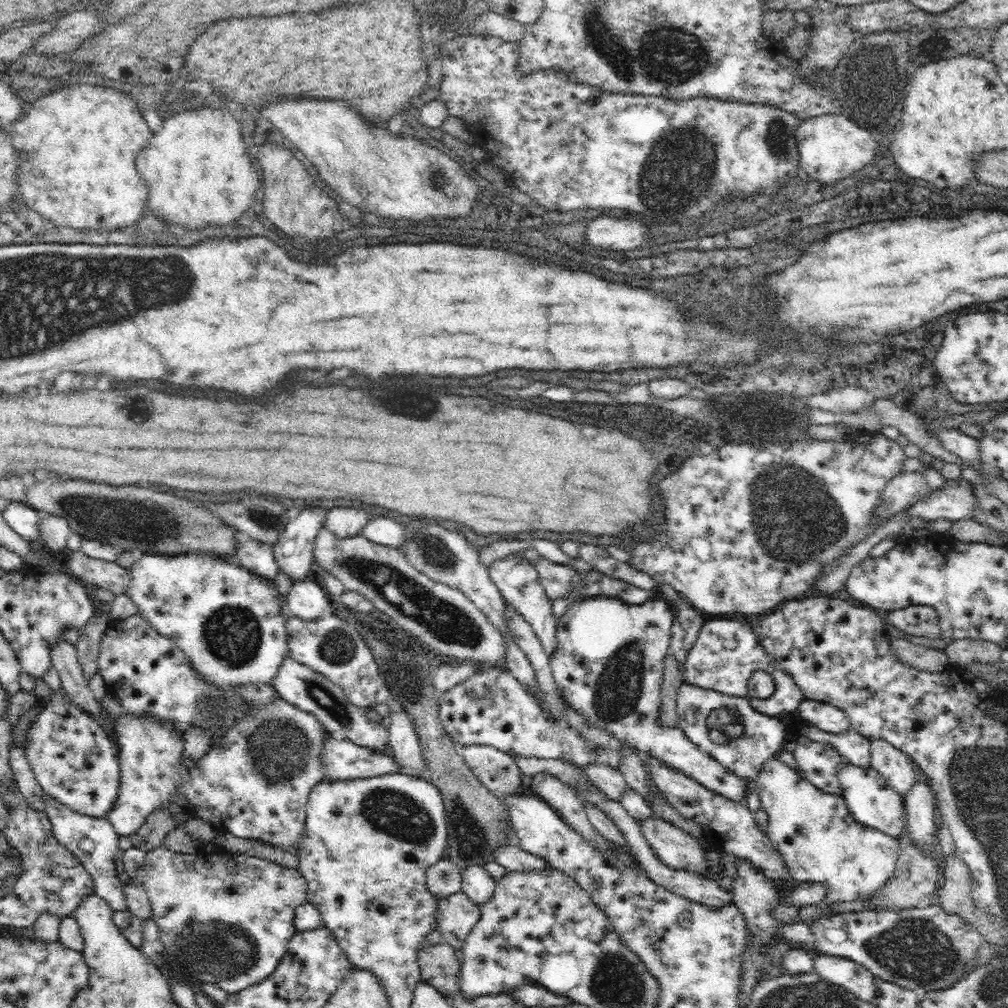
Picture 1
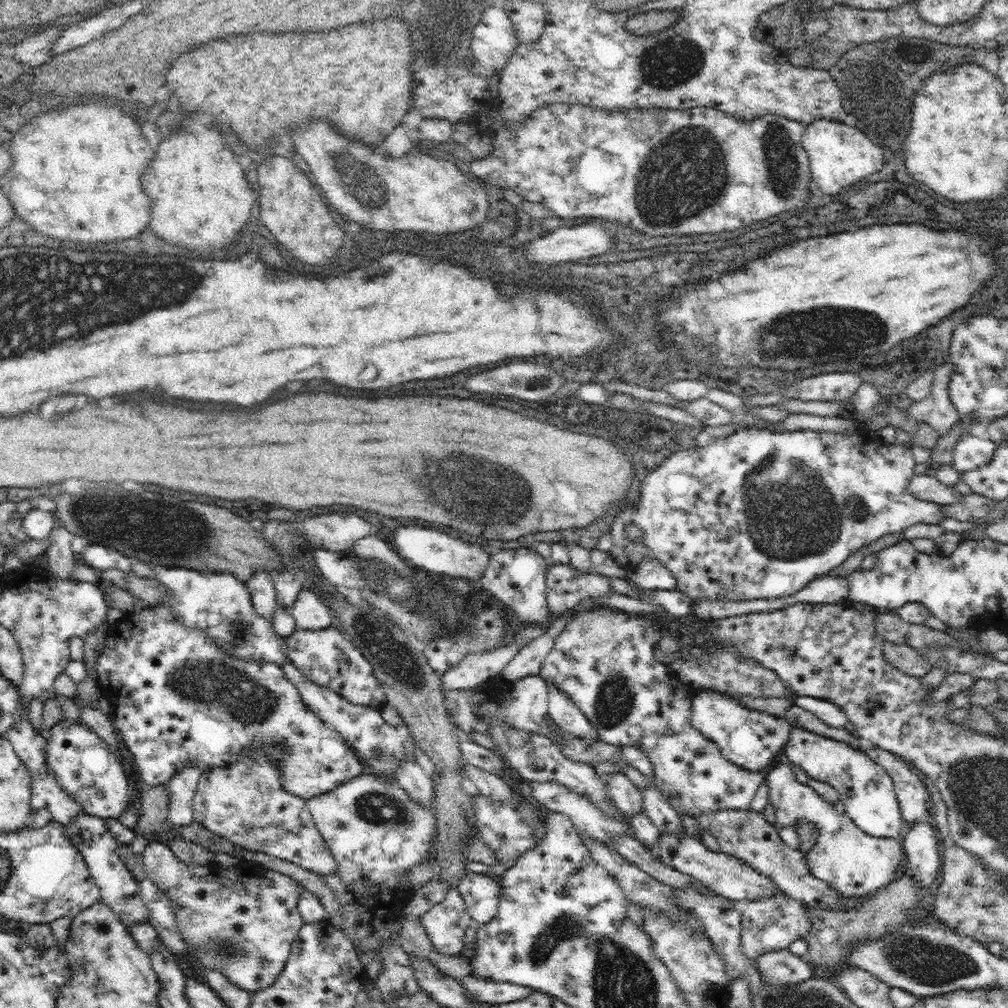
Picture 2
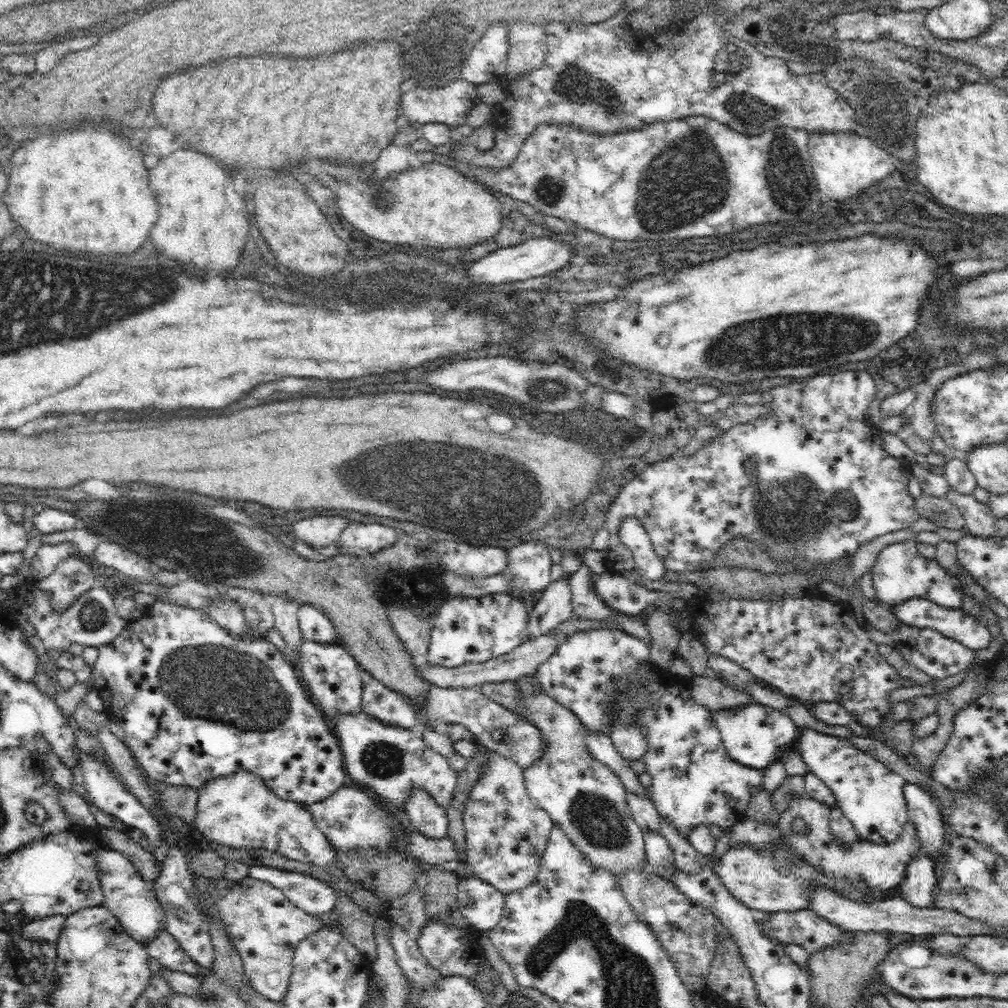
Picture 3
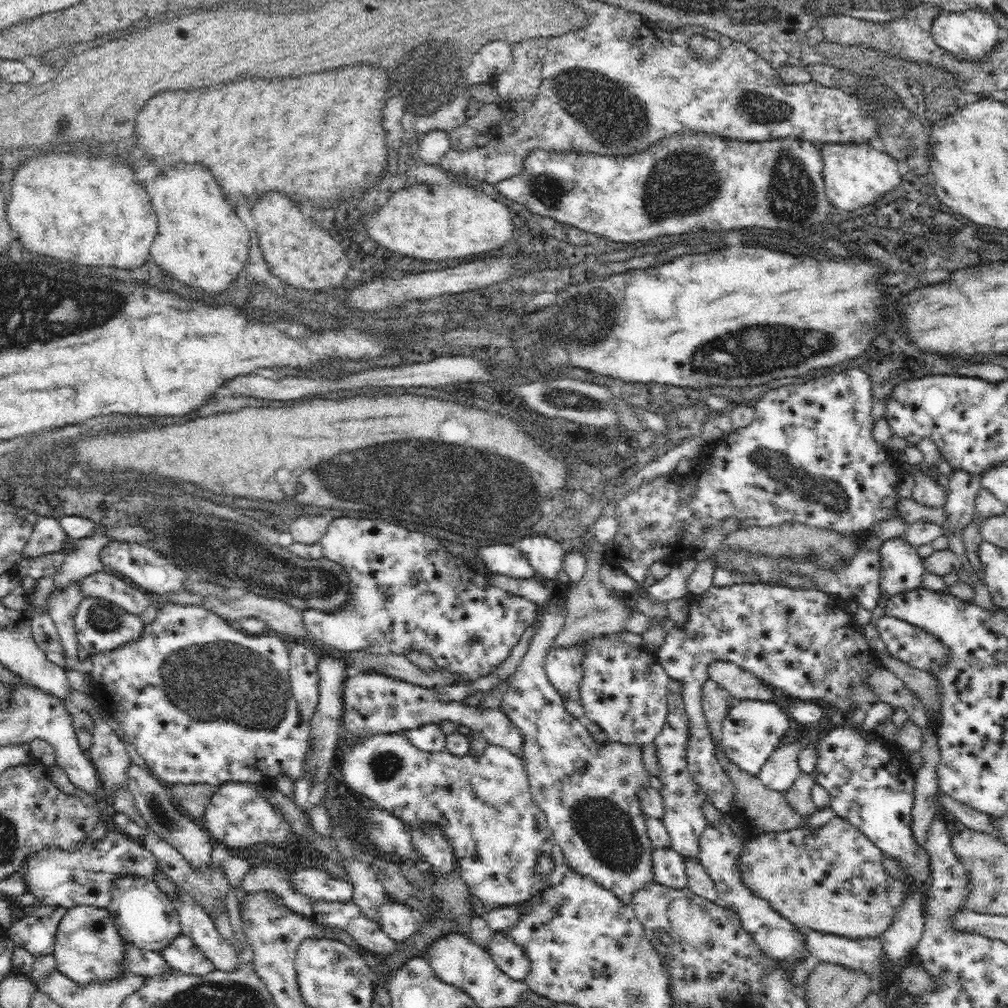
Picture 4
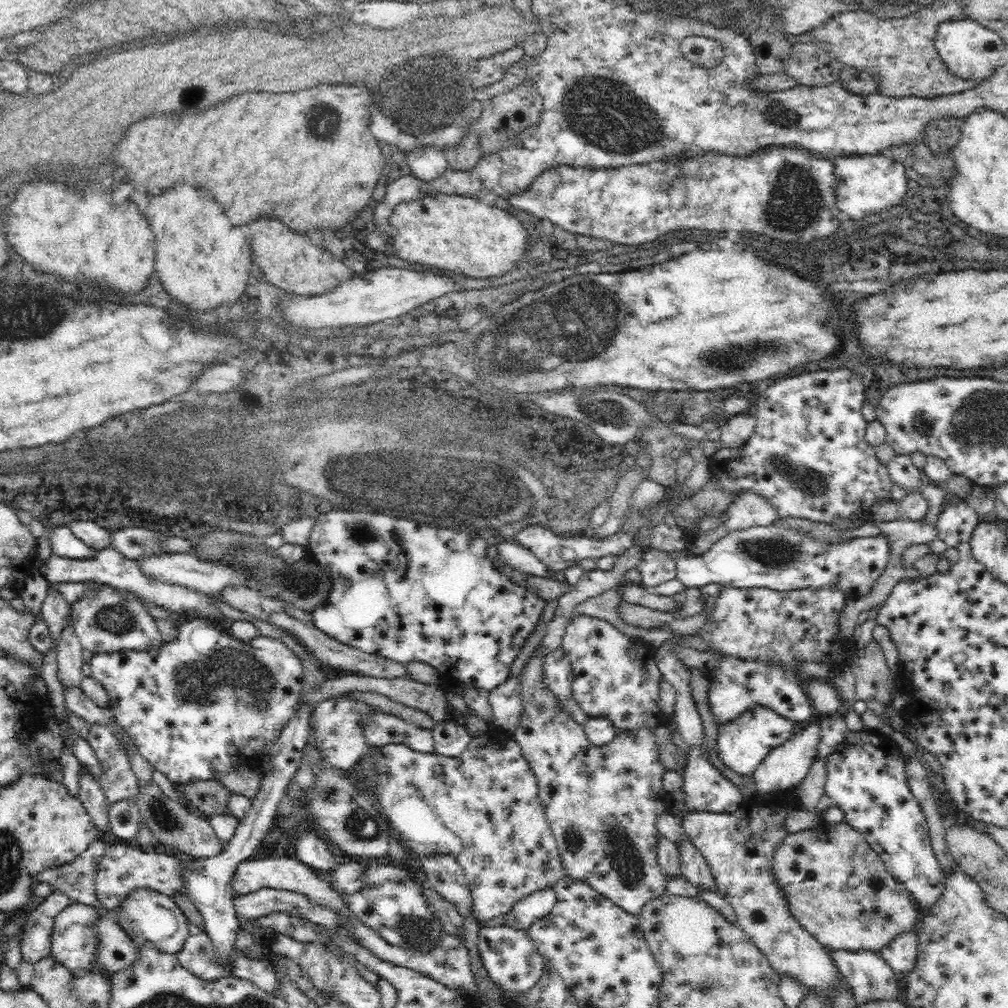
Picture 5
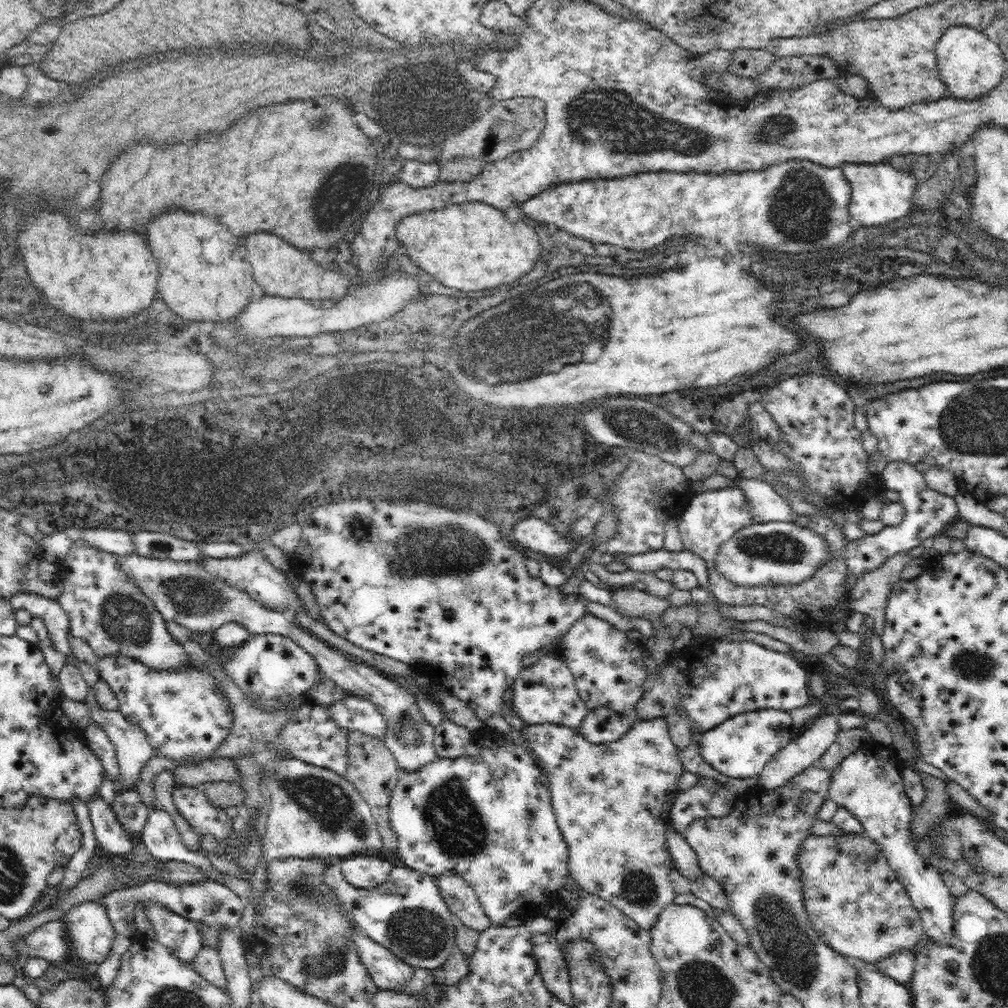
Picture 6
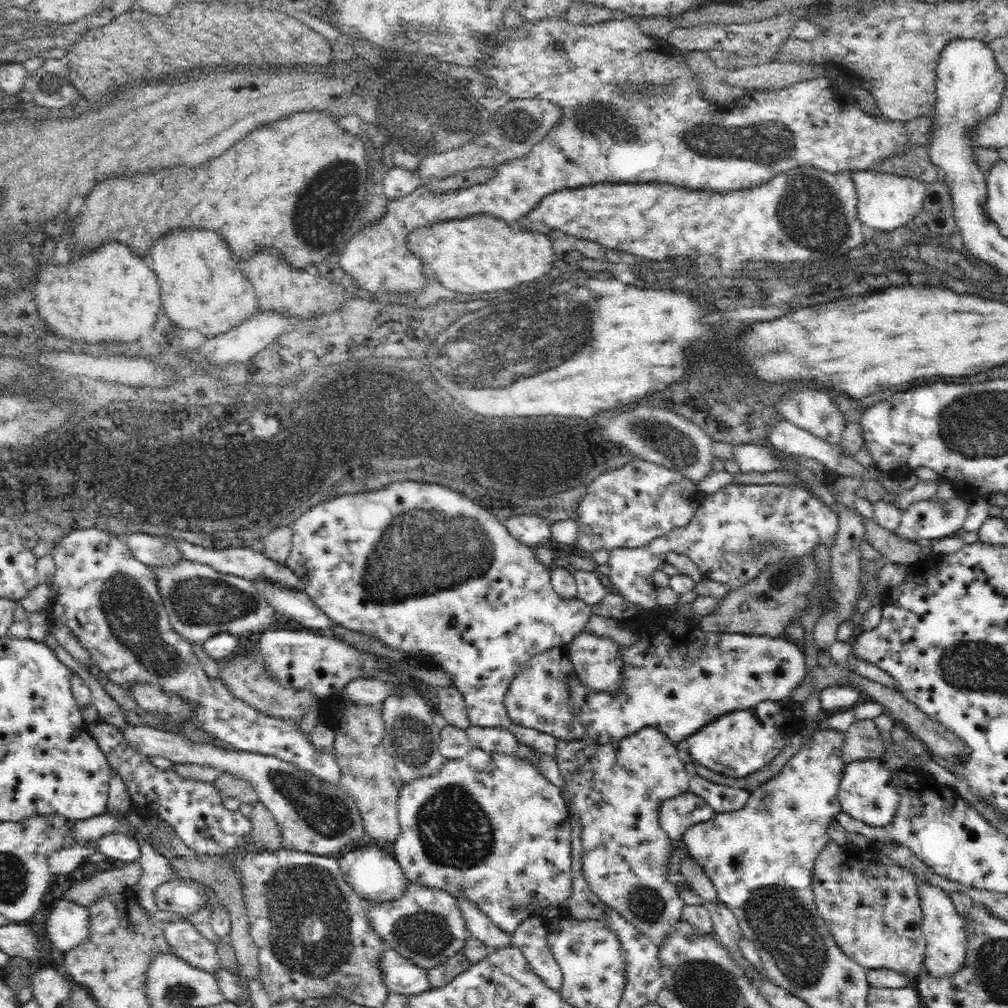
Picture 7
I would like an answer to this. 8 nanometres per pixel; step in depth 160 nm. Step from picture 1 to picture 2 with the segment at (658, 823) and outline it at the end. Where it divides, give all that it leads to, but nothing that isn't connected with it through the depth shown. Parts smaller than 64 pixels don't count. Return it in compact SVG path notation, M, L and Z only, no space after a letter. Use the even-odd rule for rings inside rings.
M662 834L660 836L659 858L666 865L686 874L694 881L704 884L714 894L730 900L754 900L755 898L770 898L779 890L770 879L762 877L748 862L744 862L735 856L724 852L711 852L702 841L691 838L688 834Z

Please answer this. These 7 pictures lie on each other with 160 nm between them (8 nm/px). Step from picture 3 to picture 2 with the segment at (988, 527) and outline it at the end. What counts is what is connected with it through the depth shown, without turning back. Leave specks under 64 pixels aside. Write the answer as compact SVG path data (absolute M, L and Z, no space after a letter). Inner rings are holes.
M933 473L915 474L908 484L908 493L923 501L942 504L954 504L964 497L954 489L937 481Z

